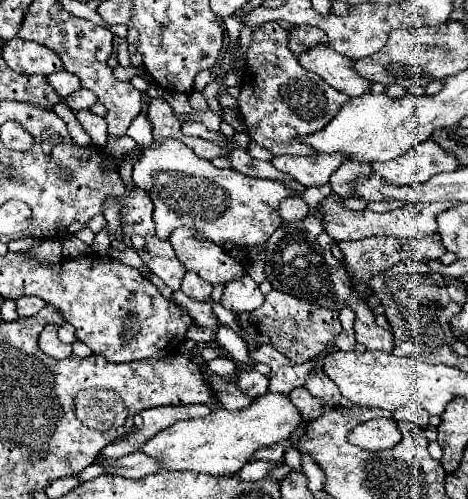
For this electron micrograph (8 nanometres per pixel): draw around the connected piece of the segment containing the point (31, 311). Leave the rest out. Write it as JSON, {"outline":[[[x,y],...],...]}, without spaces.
{"outline":[[[20,297],[18,301],[16,301],[16,305],[18,305],[18,315],[20,317],[30,317],[30,315],[36,315],[46,303],[40,299],[40,297]]]}

